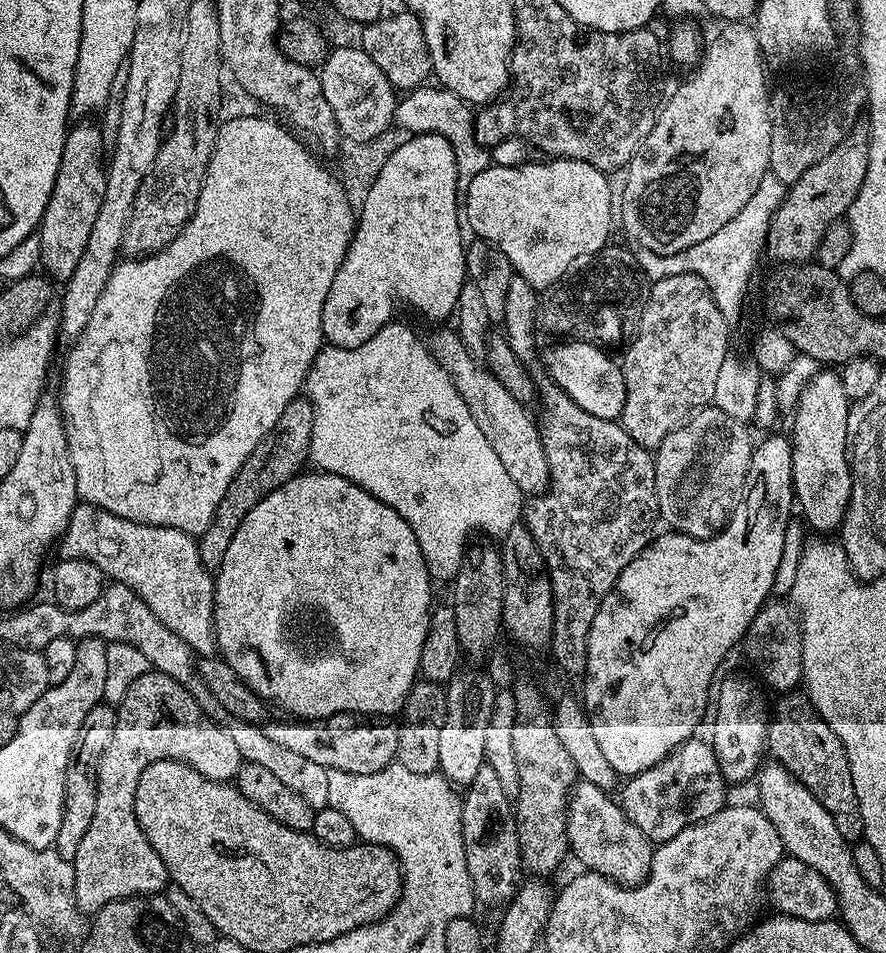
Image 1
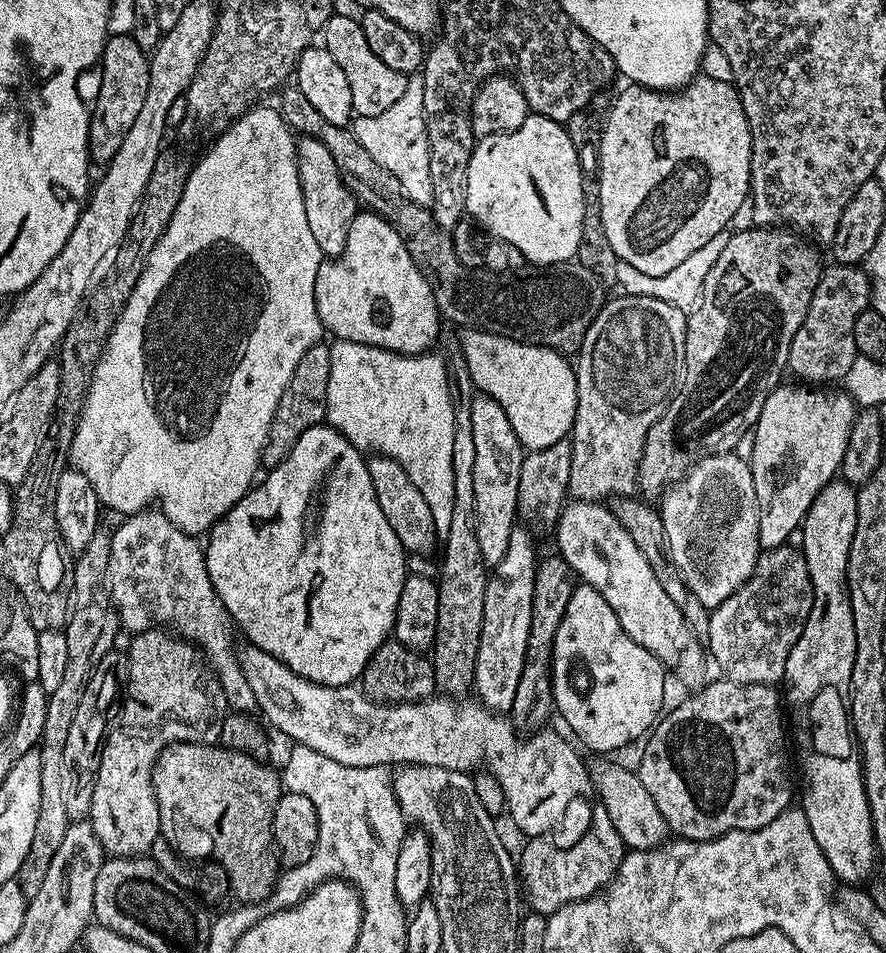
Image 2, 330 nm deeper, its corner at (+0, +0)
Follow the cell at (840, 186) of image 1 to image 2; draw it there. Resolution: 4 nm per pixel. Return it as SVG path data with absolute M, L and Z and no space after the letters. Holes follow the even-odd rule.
M753 226L747 228L744 232L733 231L729 235L726 250L722 250L722 254L718 254L718 262L714 262L714 266L710 269L710 274L706 274L706 282L702 282L702 294L698 298L698 302L693 306L692 311L687 313L688 325L686 326L686 342L684 343L684 373L681 376L679 388L673 396L670 406L664 411L662 418L650 428L646 438L646 446L643 447L636 486L638 490L640 488L645 492L645 494L643 493L645 497L659 497L666 488L679 481L693 464L696 464L702 458L733 451L742 434L755 427L757 418L761 416L762 406L765 405L766 398L781 383L780 375L785 375L788 367L790 343L793 342L794 335L798 334L798 326L802 326L802 318L806 318L806 310L810 310L812 291L820 281L822 263L820 264L820 256L815 250L817 251L807 239L801 238L795 231L789 230L784 226L775 228Z

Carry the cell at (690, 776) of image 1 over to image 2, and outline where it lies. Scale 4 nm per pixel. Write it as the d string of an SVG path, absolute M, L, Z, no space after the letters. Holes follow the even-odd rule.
M727 678L719 679L706 685L697 696L682 701L669 716L661 715L658 723L651 729L647 737L648 745L640 756L638 775L642 786L646 786L650 798L654 798L654 806L662 810L662 818L668 824L669 833L675 834L681 840L713 840L727 832L758 830L774 822L774 818L778 818L778 814L782 814L793 803L792 780L788 777L788 748L784 745L784 720L780 717L781 693L779 696L777 689L770 684L739 684Z

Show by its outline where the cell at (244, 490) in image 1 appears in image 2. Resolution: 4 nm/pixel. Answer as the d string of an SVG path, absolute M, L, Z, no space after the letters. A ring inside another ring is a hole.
M321 342L310 346L306 354L294 366L294 374L290 382L286 382L286 390L282 390L282 398L278 402L278 410L272 419L272 425L268 431L268 441L264 443L264 455L262 464L265 469L271 470L278 467L294 450L294 442L306 434L316 424L325 423L328 415L326 406L326 386L330 382L330 347L327 343Z

